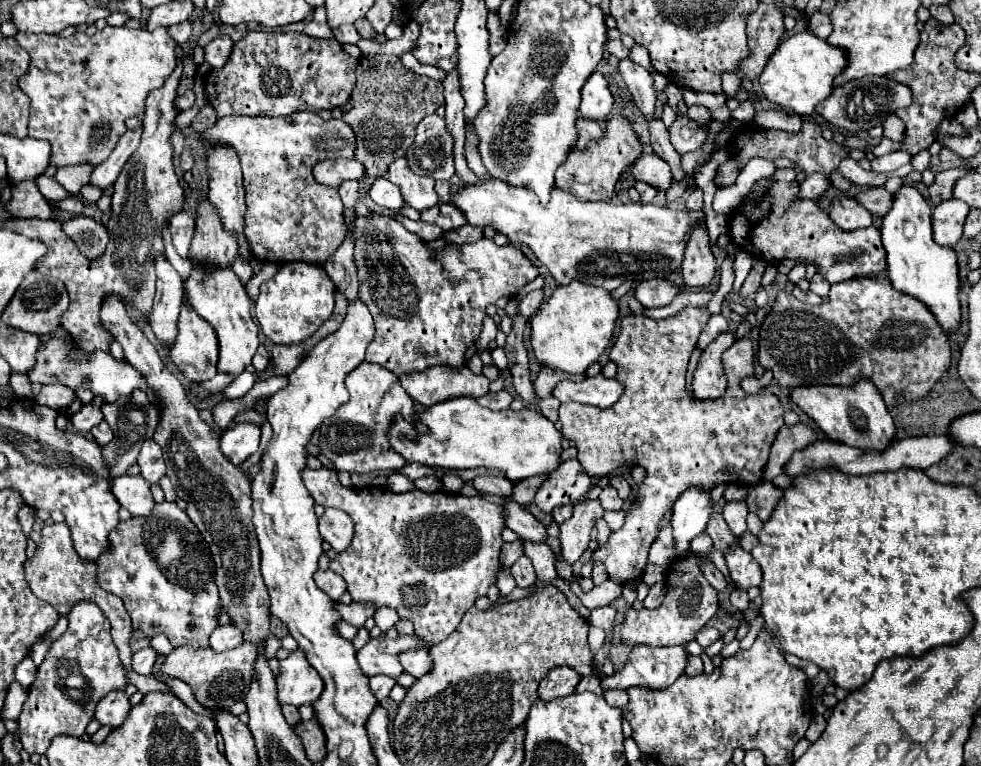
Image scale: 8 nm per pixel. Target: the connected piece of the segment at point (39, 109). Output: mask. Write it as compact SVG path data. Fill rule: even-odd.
M107 26L97 30L95 36L87 36L83 30L75 32L71 38L61 38L53 34L23 34L17 32L15 40L31 56L29 72L21 76L19 86L31 98L31 118L29 136L43 138L51 144L51 166L97 166L113 152L115 144L127 130L125 120L131 116L141 116L145 112L145 98L151 90L161 88L163 80L177 66L177 44L171 40L165 28L147 32L145 28L113 28Z

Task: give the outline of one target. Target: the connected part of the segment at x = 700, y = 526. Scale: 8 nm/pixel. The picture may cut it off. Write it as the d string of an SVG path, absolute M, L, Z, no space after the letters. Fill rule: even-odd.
M691 488L679 496L671 516L671 530L675 540L675 558L683 560L683 556L691 554L689 542L701 534L713 514L711 494L699 488Z

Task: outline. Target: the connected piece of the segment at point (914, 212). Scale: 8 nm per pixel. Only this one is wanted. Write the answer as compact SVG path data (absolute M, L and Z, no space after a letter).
M903 184L893 194L893 204L881 218L881 240L887 252L887 274L891 274L889 280L893 288L925 302L943 330L957 330L961 318L957 256L953 248L935 244L931 230L931 204L917 188Z

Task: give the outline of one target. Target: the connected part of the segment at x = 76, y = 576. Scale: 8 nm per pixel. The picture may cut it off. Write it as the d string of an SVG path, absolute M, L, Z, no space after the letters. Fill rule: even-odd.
M51 524L51 526L45 526L41 530L41 540L37 542L37 548L35 548L35 554L33 558L25 560L25 580L31 588L31 592L49 602L61 616L67 616L69 614L69 608L81 600L87 600L87 602L95 602L109 618L111 622L111 636L113 636L113 642L115 646L119 648L119 656L121 656L121 662L123 666L133 672L131 668L131 648L129 648L129 640L131 640L131 634L133 634L133 628L131 628L131 618L127 616L127 610L123 606L123 602L119 600L119 596L103 590L97 586L95 582L95 576L97 576L97 566L95 564L89 564L89 562L83 562L77 552L73 550L73 544L71 544L71 534L69 534L69 528L67 524Z

